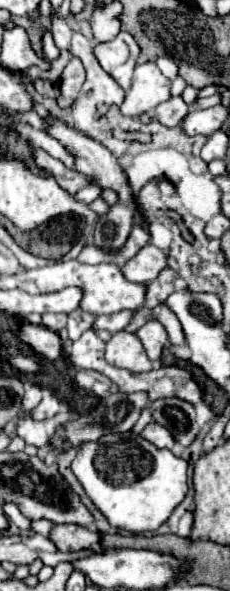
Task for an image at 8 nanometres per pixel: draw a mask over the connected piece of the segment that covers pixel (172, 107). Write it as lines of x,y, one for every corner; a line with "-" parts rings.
178,96
178,98
170,98
170,100
162,102
162,104
156,108
154,118
156,118
160,124
164,124
164,126
178,126
186,114
188,114
188,106
186,106
186,102

